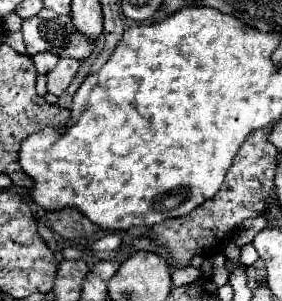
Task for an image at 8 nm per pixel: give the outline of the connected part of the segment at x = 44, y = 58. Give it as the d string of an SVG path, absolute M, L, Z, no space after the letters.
M37 53L37 55L33 57L33 63L35 63L39 75L49 73L49 71L57 65L57 61L59 61L59 57L55 57L53 53Z

